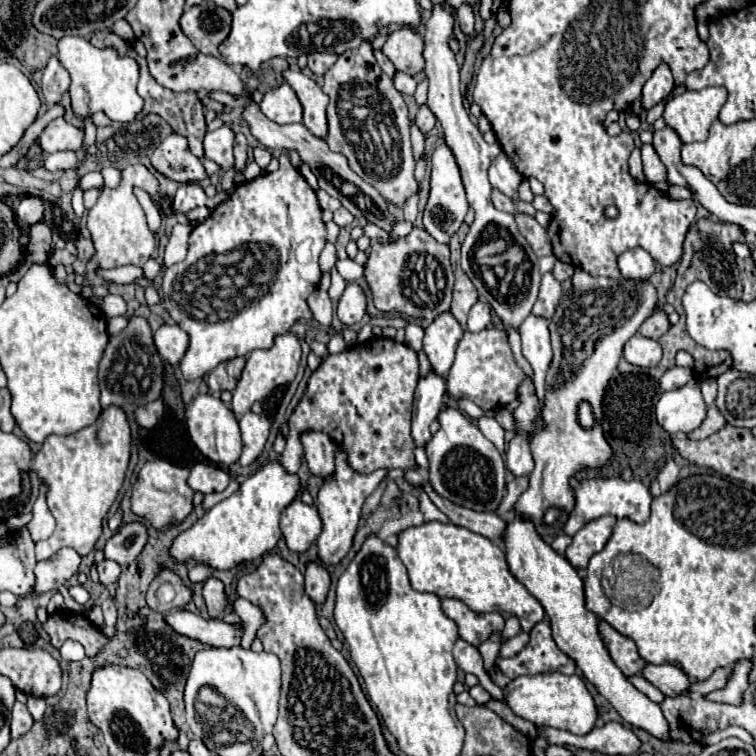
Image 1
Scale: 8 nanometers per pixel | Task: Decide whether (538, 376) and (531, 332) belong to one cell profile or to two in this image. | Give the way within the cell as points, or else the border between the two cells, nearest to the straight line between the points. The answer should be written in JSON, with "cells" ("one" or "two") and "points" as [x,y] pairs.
{"cells":"one","points":[[533,354]]}

